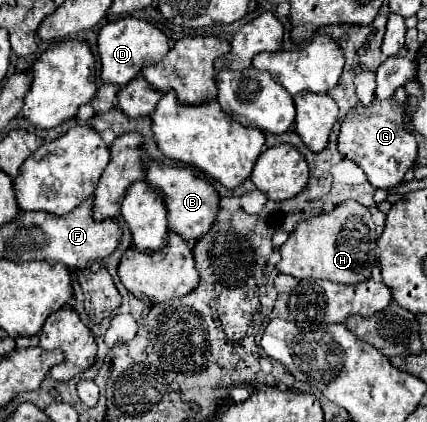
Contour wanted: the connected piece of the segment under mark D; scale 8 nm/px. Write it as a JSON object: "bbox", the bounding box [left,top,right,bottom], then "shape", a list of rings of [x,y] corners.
{"bbox":[99,17,169,85],"shape":[[[123,17],[107,23],[99,31],[99,59],[101,59],[101,79],[105,83],[127,85],[139,75],[139,71],[151,63],[159,63],[169,51],[169,39],[155,25],[137,17]]]}

